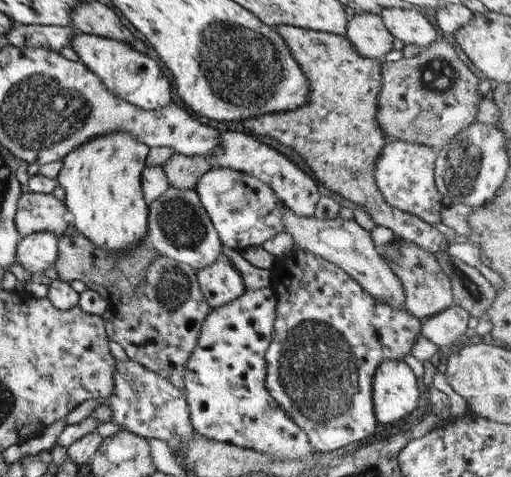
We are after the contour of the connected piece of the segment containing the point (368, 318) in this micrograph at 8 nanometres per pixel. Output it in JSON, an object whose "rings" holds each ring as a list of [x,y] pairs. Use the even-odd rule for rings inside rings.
{"rings":[[[294,247],[277,258],[273,257],[273,268],[270,271],[270,279],[269,286],[272,287],[275,293],[276,302],[270,345],[264,353],[266,371],[263,386],[265,386],[267,393],[279,404],[279,408],[287,414],[287,417],[291,418],[293,423],[305,432],[305,436],[307,436],[309,444],[313,447],[315,453],[333,452],[349,443],[365,439],[367,435],[371,435],[375,431],[375,425],[378,425],[375,413],[373,413],[373,401],[371,401],[372,375],[381,361],[387,359],[402,360],[405,355],[411,353],[411,345],[415,343],[417,335],[420,335],[422,319],[411,315],[405,308],[393,308],[391,304],[375,300],[371,294],[365,292],[357,284],[355,278],[352,278],[345,271],[339,269],[339,266],[332,264],[330,261],[325,261],[321,256],[315,256],[310,252],[304,253],[304,251],[300,251]]]}

